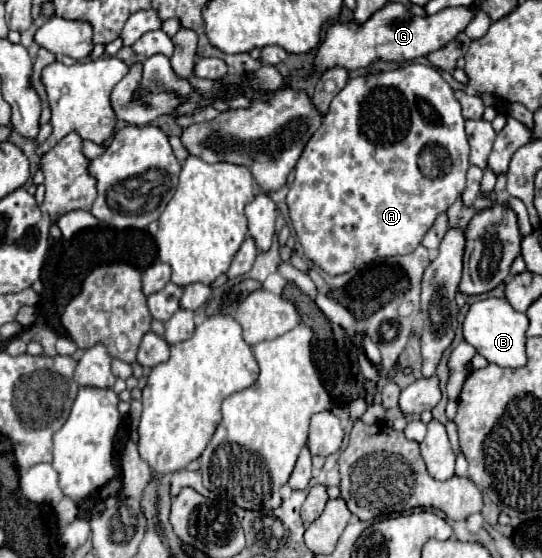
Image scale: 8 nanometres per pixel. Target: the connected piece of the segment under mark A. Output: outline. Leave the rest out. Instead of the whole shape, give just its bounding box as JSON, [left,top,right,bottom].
[286,64,468,276]

